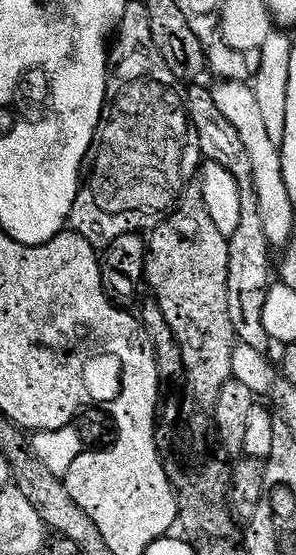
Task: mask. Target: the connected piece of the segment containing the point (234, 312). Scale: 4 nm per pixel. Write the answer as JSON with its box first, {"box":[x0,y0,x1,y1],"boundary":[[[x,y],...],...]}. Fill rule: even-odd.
{"box":[183,83,271,353],"boundary":[[[190,83],[183,92],[185,100],[186,117],[190,121],[190,127],[195,136],[197,146],[201,155],[206,161],[220,164],[227,168],[235,179],[239,189],[239,219],[238,227],[228,237],[228,266],[227,266],[227,312],[231,319],[233,333],[238,341],[249,344],[255,350],[266,353],[268,346],[271,346],[271,339],[262,324],[263,300],[266,299],[266,292],[271,285],[269,278],[269,253],[271,248],[266,236],[263,233],[263,224],[260,223],[258,201],[255,197],[254,184],[251,181],[251,160],[248,159],[247,148],[234,127],[223,117],[223,112],[215,107],[212,89],[203,86],[203,83]]]}

